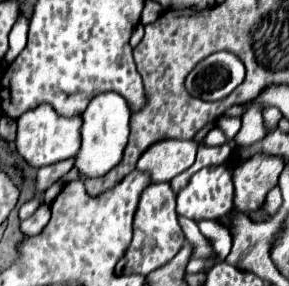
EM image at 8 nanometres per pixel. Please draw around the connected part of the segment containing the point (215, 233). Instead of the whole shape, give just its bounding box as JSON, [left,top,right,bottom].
[198,220,232,260]

